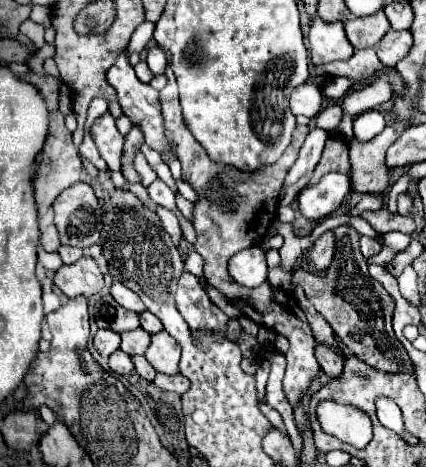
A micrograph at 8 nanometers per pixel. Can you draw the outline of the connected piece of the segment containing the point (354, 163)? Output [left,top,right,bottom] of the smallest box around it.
[351,121,405,195]

